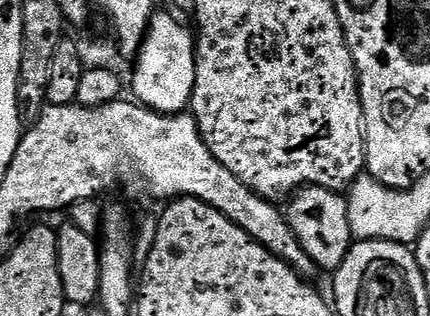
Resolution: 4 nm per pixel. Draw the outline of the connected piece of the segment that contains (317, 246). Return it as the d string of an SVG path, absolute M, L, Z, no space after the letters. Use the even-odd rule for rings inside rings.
M306 187L288 202L289 226L303 251L317 264L318 270L335 271L355 244L351 223L347 219L349 210L346 198L332 189ZM290 204L290 205L289 205Z

